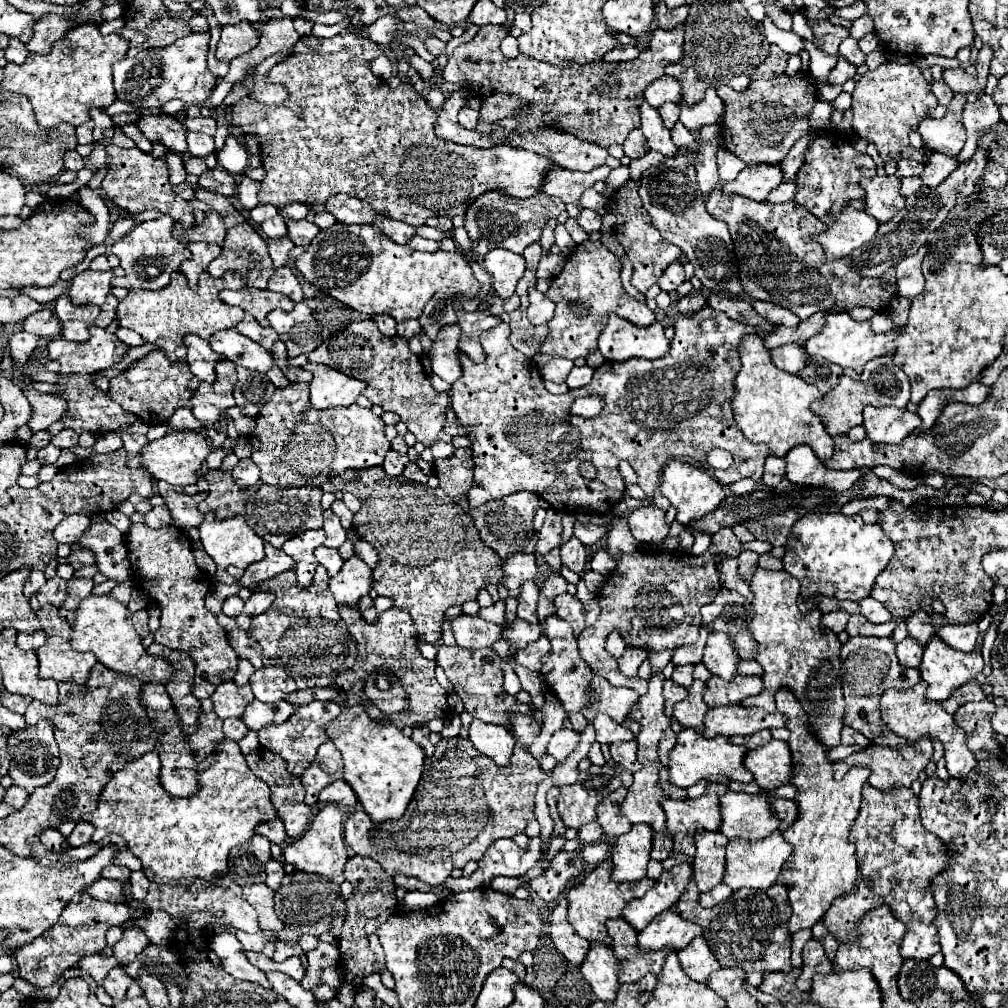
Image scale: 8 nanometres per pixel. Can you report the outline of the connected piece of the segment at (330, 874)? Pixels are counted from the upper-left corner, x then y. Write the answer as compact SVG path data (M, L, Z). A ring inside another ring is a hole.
M326 805L316 813L316 817L310 823L310 829L298 837L294 843L284 847L284 861L294 865L298 871L304 873L318 873L328 879L334 879L342 875L344 863L348 861L348 847L342 833L342 811L334 805Z

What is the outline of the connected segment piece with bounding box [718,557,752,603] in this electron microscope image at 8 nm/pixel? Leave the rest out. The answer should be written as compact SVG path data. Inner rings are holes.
M724 557L722 563L720 563L720 581L724 587L734 587L740 595L748 597L748 601L752 603L752 589L750 589L750 583L744 581L738 573L738 561L732 559L732 557Z

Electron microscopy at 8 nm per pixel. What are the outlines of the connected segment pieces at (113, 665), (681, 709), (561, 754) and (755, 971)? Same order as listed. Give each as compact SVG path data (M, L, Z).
M90 595L78 605L74 623L70 623L72 649L94 653L96 659L104 667L108 667L116 673L138 677L144 683L166 683L168 677L174 673L172 665L168 661L164 663L160 657L152 657L146 653L146 649L142 647L142 639L138 637L138 633L132 627L132 613L128 611L126 605L114 601L110 595L102 595L102 597L106 597L106 599L100 603L98 595Z
M692 687L688 691L688 697L678 701L674 705L674 717L682 727L692 727L696 731L702 731L704 727L704 715L708 711L708 705L702 701L704 687Z
M560 729L552 735L550 743L548 743L548 753L556 759L556 761L564 761L572 751L574 747L578 745L578 739L580 735L572 729Z
M772 885L768 891L762 889L738 889L728 897L726 903L704 909L698 905L698 897L688 889L688 897L680 901L680 911L686 921L698 923L708 941L714 957L722 967L738 967L746 973L746 981L754 987L762 983L762 977L770 971L792 971L790 963L790 931L788 919L792 915L790 901L784 885Z

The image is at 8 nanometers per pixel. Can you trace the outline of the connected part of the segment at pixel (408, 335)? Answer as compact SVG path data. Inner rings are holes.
M404 321L398 325L398 335L404 339L412 339L414 335L420 333L420 323L418 321Z

